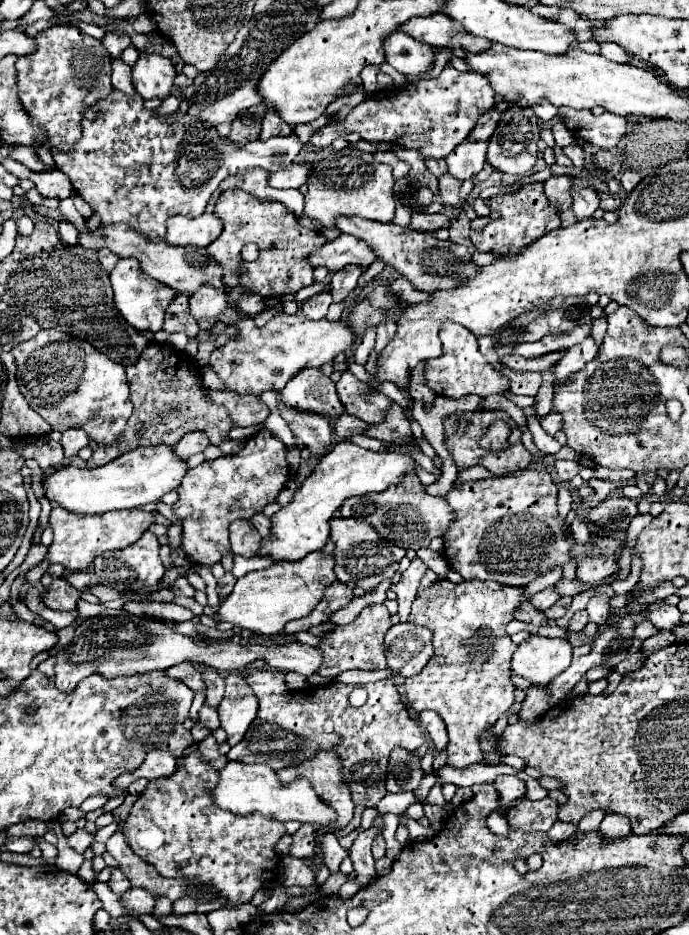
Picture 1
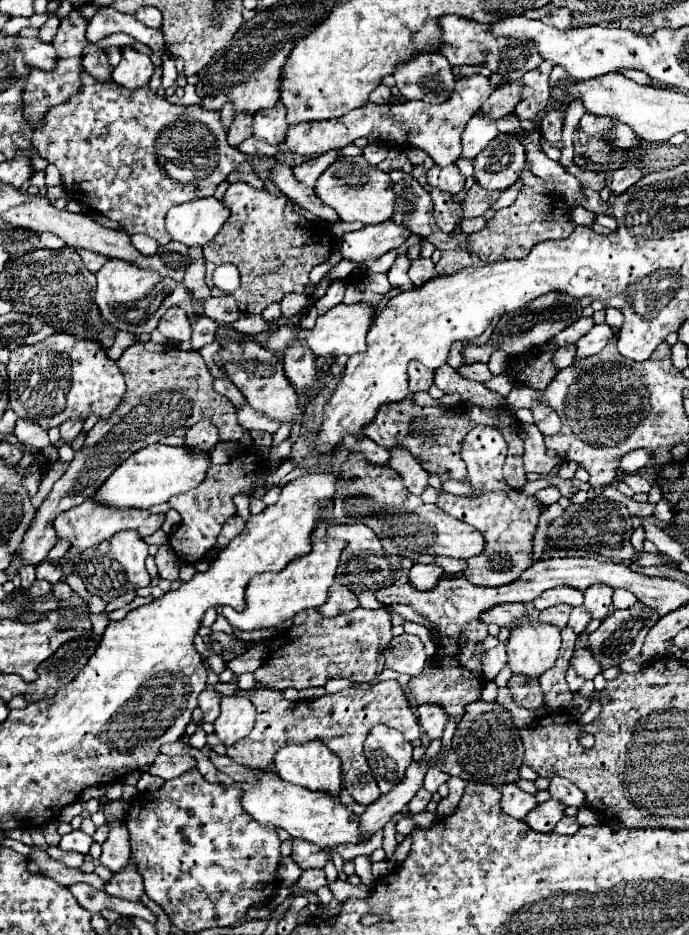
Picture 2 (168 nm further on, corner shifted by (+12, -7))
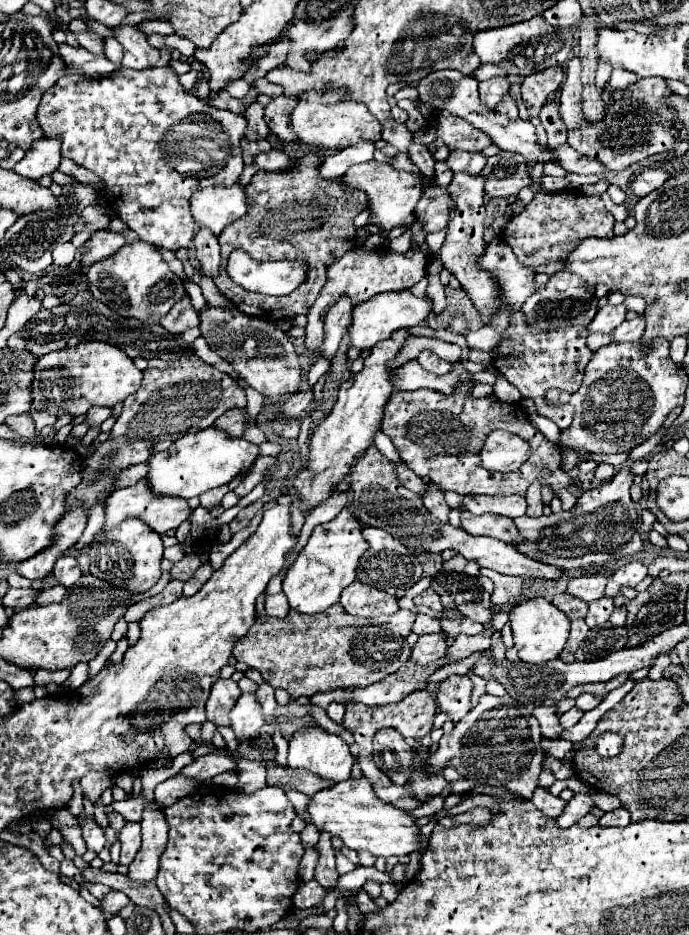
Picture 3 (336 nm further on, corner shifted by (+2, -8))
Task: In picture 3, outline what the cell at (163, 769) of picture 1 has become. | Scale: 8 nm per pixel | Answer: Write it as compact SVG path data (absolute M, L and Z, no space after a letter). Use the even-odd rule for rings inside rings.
M222 750L196 758L192 764L188 764L182 770L182 774L194 778L196 782L210 782L214 776L222 772L238 772L238 764L234 762L234 758Z

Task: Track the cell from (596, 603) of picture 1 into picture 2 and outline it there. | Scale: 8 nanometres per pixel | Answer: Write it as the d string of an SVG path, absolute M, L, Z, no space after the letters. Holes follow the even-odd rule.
M592 585L584 591L582 607L594 617L604 619L608 615L608 607L612 605L612 589L608 585Z

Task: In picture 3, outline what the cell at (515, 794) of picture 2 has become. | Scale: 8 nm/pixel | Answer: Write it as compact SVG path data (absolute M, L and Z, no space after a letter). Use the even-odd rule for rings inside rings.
M536 788L534 796L532 796L532 804L534 804L538 810L542 810L548 818L560 816L562 810L564 810L564 806L566 806L564 800L552 796L552 794L550 794L548 790L544 790L544 788Z

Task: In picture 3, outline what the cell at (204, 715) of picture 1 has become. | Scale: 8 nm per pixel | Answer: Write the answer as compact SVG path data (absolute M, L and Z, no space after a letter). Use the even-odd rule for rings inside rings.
M218 678L214 684L212 684L212 692L210 692L210 698L206 702L206 714L208 714L208 720L214 722L216 726L230 726L230 710L232 706L236 704L236 698L240 698L240 688L234 680L222 680Z

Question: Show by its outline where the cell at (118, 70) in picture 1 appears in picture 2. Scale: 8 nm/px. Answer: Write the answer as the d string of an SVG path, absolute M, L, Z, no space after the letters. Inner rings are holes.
M88 45L84 49L82 55L82 65L86 69L86 73L90 73L94 79L98 81L110 81L112 79L112 65L108 63L108 57L102 49L98 49L96 45Z

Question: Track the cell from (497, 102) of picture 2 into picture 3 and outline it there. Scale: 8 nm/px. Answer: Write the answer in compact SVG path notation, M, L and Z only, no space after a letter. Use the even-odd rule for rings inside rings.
M562 66L544 68L544 70L524 78L524 82L522 82L522 100L524 100L524 106L528 108L530 116L540 114L540 108L544 106L548 96L560 88L562 80L564 80Z

